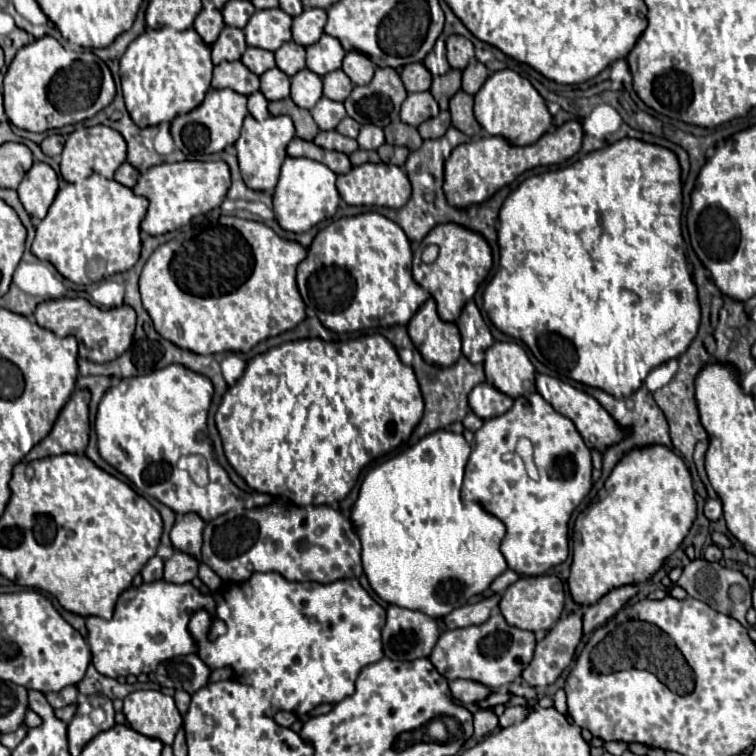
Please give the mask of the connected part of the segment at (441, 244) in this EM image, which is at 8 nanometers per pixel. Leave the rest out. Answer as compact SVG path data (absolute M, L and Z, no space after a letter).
M439 223L435 225L425 239L423 245L435 243L439 247L439 257L433 263L423 263L419 257L413 261L413 277L415 281L431 293L431 297L437 301L437 313L443 321L455 321L463 309L463 305L475 295L479 283L487 277L493 257L491 247L485 241L485 237L477 231L471 231L457 223Z

